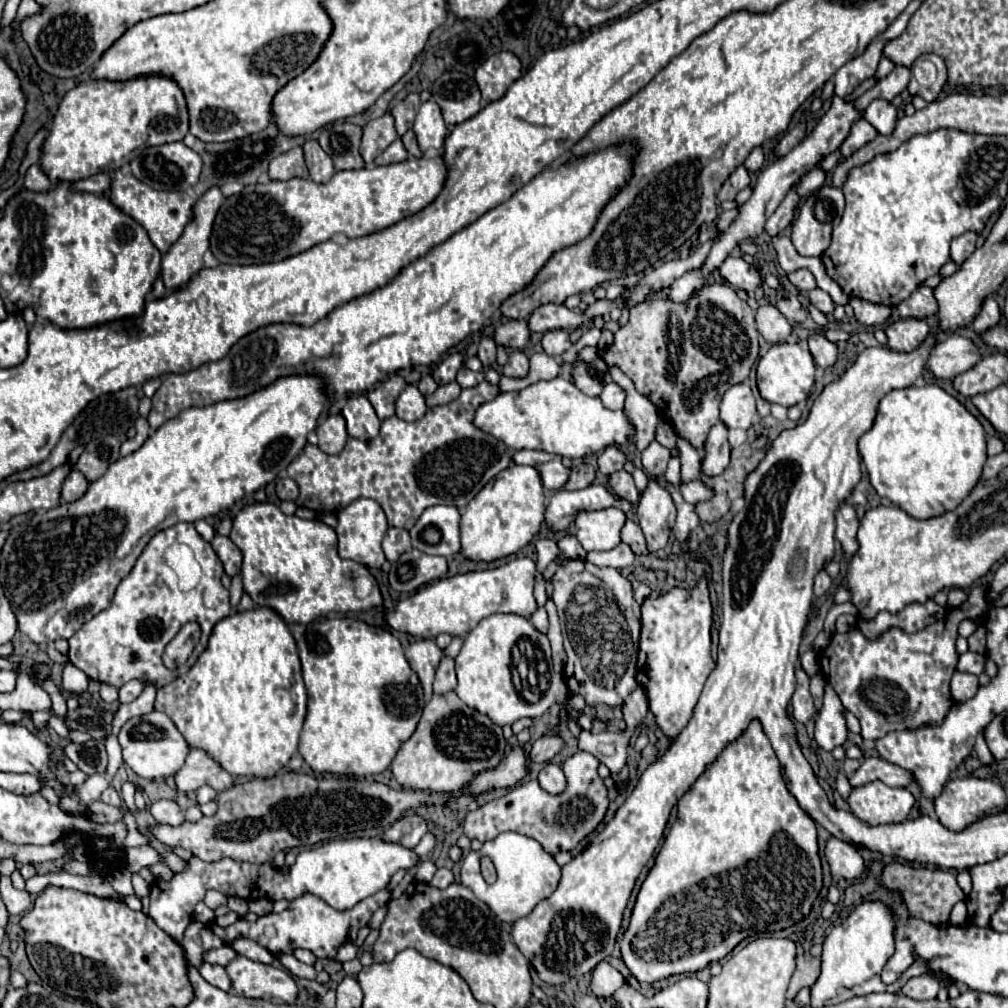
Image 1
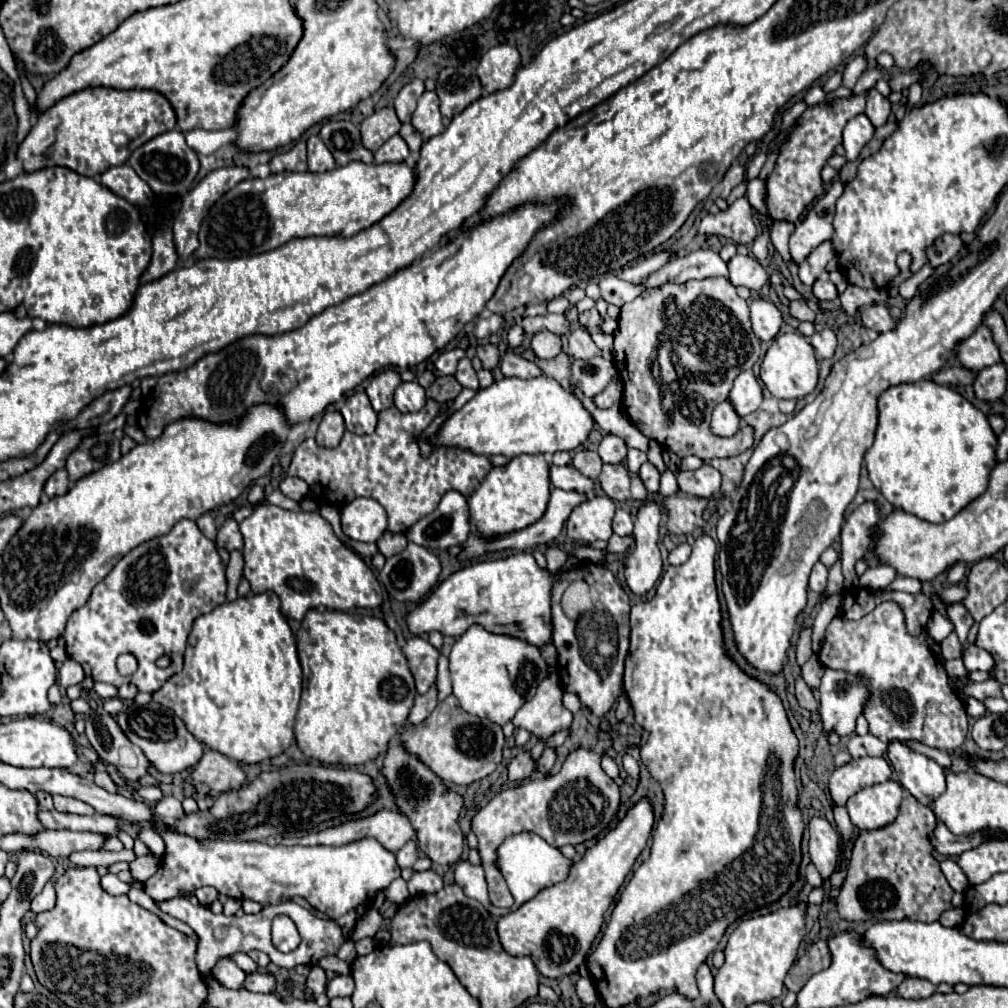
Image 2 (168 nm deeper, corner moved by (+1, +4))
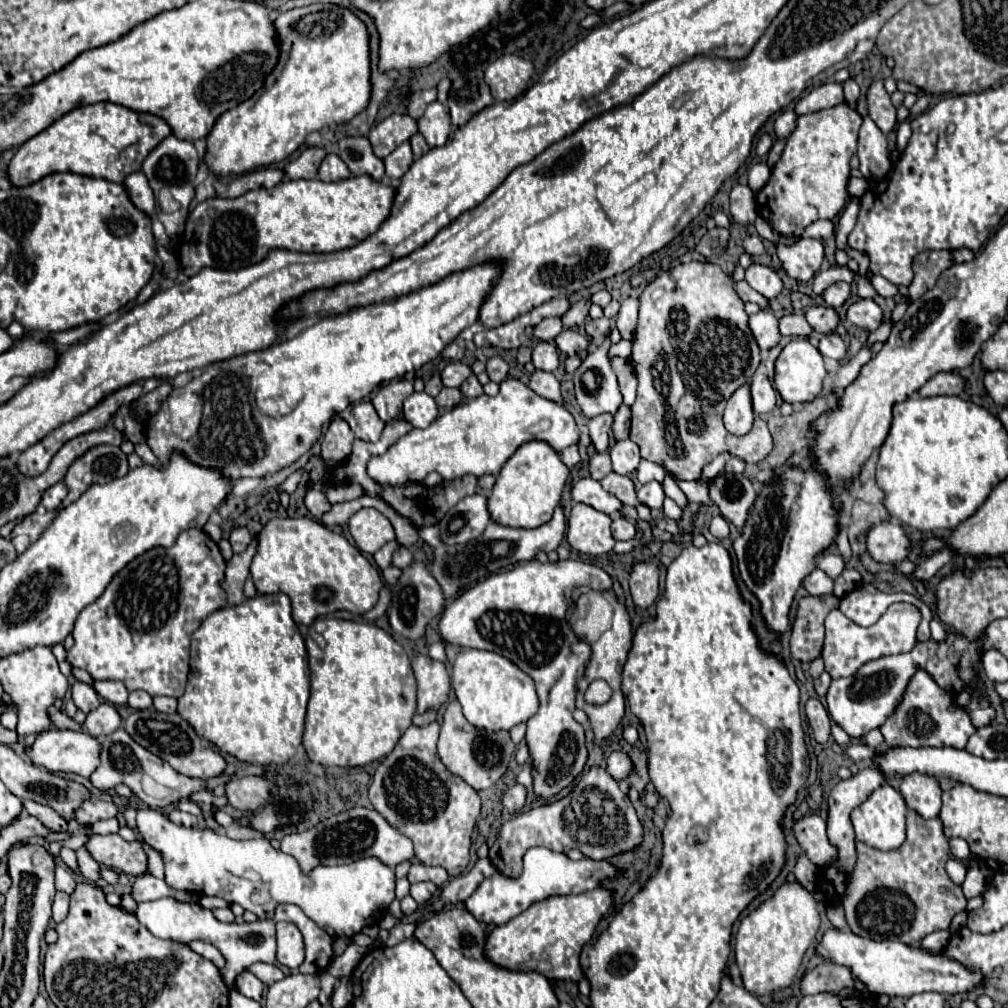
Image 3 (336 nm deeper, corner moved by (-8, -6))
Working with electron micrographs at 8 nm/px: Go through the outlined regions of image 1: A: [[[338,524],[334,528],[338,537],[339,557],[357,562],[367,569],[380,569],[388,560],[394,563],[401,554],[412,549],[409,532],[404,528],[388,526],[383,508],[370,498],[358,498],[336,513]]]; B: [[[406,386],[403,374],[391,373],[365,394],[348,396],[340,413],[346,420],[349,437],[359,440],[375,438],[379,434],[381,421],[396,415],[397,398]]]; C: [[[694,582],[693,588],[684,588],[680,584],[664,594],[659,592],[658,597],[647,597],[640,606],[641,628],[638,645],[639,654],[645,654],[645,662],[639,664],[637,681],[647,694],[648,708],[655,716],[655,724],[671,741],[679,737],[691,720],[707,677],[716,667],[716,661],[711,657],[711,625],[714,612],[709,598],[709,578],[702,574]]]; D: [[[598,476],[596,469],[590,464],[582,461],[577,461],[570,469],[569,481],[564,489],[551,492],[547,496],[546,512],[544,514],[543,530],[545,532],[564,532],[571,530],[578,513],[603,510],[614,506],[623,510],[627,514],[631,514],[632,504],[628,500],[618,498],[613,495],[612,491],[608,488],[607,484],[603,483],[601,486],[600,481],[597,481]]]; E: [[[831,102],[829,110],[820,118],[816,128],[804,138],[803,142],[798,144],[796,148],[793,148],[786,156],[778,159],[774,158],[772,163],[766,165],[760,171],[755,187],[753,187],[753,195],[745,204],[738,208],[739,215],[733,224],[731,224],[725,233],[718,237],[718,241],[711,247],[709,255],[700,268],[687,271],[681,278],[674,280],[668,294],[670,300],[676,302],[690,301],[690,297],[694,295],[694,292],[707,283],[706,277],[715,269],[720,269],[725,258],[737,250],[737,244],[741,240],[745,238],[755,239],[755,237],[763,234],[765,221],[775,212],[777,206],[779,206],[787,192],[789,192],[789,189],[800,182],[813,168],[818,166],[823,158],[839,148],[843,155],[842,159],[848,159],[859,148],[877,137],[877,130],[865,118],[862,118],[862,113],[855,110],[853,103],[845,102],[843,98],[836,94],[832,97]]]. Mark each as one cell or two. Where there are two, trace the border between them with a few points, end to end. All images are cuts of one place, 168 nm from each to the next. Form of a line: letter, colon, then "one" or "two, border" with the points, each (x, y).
A: two, border (389, 526), (381, 541), (381, 548), (386, 559)
B: two, border (365, 394), (374, 412), (381, 420)
C: one
D: two, border (597, 481), (578, 489), (564, 489)
E: two, border (861, 118), (859, 117), (850, 126), (848, 133), (839, 144), (840, 148)

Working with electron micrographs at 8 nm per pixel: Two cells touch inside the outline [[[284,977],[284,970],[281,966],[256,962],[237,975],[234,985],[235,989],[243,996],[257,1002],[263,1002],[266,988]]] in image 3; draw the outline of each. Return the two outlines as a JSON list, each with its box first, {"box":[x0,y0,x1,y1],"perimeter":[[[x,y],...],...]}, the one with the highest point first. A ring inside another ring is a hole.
[{"box":[246,962,285,988],"perimeter":[[[256,962],[246,969],[253,973],[254,976],[257,976],[257,978],[263,982],[265,988],[268,988],[273,985],[273,983],[278,982],[285,977],[283,968],[271,963]]]},{"box":[234,969,266,1002],"perimeter":[[[247,969],[237,975],[234,985],[239,993],[251,1000],[256,1000],[257,1002],[265,1000],[266,988],[263,982]]]}]

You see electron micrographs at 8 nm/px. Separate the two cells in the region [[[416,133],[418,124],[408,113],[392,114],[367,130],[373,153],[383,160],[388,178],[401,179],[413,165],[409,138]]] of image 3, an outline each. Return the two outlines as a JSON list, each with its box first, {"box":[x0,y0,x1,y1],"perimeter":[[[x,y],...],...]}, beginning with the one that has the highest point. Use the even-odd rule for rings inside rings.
[{"box":[366,113,418,158],"perimeter":[[[408,113],[392,114],[375,122],[366,134],[377,158],[385,158],[403,142],[418,133],[418,124]]]},{"box":[382,141,414,179],"perimeter":[[[409,141],[403,142],[382,160],[385,165],[386,176],[401,179],[414,162],[413,151]]]}]

